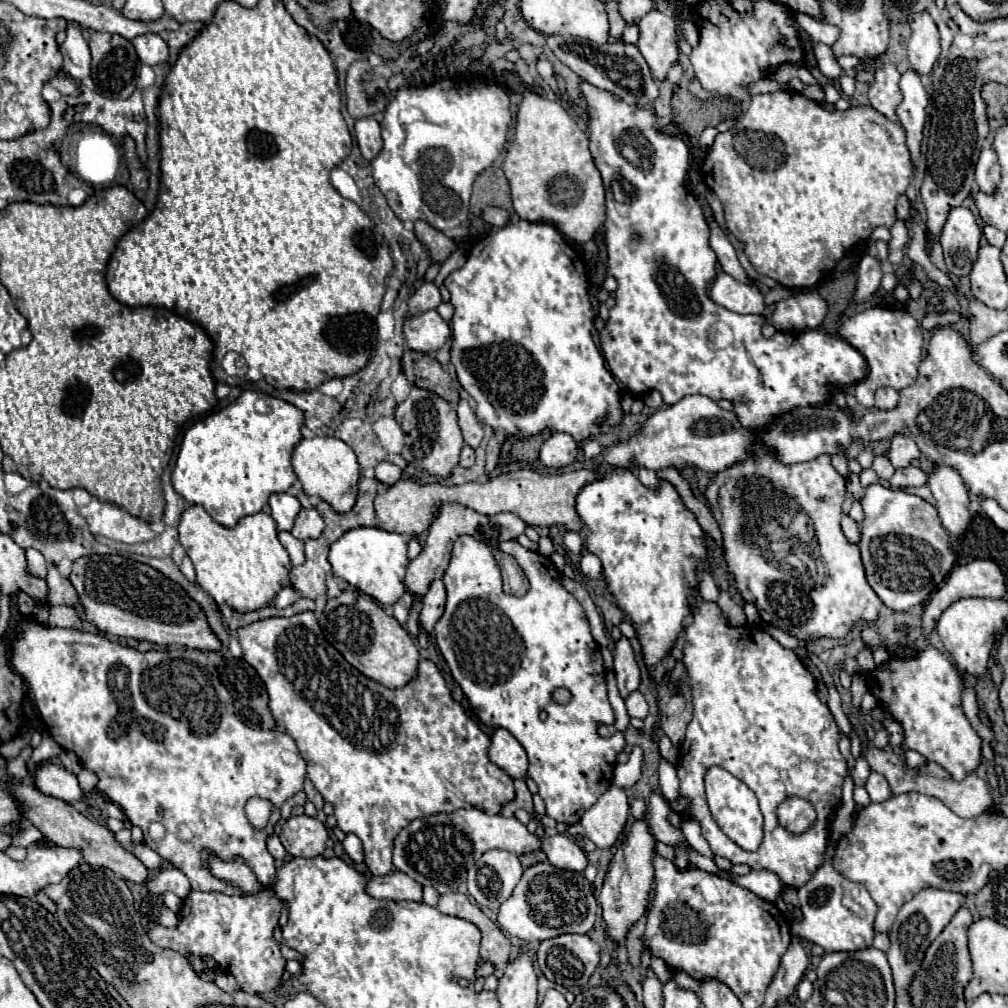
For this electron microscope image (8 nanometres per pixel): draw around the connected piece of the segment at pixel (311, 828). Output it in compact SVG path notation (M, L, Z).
M292 816L282 826L280 842L284 844L286 852L292 856L314 858L320 856L326 848L328 828L314 816Z

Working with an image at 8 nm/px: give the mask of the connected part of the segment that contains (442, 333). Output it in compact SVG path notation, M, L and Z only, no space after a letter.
M428 310L416 318L408 318L404 324L406 346L416 352L432 352L446 344L450 338L448 322L436 312Z

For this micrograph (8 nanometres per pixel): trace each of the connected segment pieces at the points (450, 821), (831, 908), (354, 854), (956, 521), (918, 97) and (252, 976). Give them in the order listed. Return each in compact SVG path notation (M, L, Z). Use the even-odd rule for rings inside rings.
M470 806L470 808L460 808L456 812L450 812L450 814L432 814L426 818L412 820L406 828L402 828L402 832L394 840L392 864L396 866L396 870L414 878L418 884L432 886L440 894L454 892L458 884L464 884L468 868L476 860L480 860L480 856L486 850L492 850L492 848L508 850L518 856L540 848L542 852L546 852L550 864L562 870L570 870L570 872L584 872L584 868L588 866L588 858L584 850L564 834L538 840L516 818L504 818L500 814L494 814L494 816L478 814L478 812L482 810Z
M826 854L824 864L816 870L808 884L798 890L798 898L800 908L804 910L804 922L792 926L792 934L796 938L810 940L822 946L826 952L856 952L872 946L872 940L876 936L876 902L862 884L850 882L834 870L832 854Z
M346 834L344 842L342 842L346 854L354 860L354 862L364 862L364 848L362 848L362 842L356 834Z
M936 466L928 476L928 486L936 498L942 526L960 538L972 518L968 512L968 488L964 486L960 474L950 466Z
M908 68L900 74L898 88L902 92L902 100L896 108L896 114L906 130L908 148L910 148L912 160L916 162L920 156L922 130L926 124L926 110L924 108L928 104L928 96L926 96L924 84L922 84L922 78L914 68Z
M192 890L182 902L182 910L178 916L180 918L178 928L164 928L156 924L156 928L148 928L148 936L154 944L176 950L184 956L194 954L200 958L206 958L206 956L214 958L224 972L234 974L240 990L248 994L264 994L264 992L272 992L278 986L284 974L284 964L286 964L278 944L272 938L272 932L278 926L280 910L282 910L280 898L268 892L260 892L254 896L226 896L220 892L194 892Z

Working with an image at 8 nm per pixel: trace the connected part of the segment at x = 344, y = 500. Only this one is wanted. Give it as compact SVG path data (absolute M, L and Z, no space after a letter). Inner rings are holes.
M316 436L310 440L302 438L292 452L292 466L308 496L320 496L336 512L352 510L358 496L360 464L356 460L354 450L346 442L342 442L340 438L330 438L330 436Z

